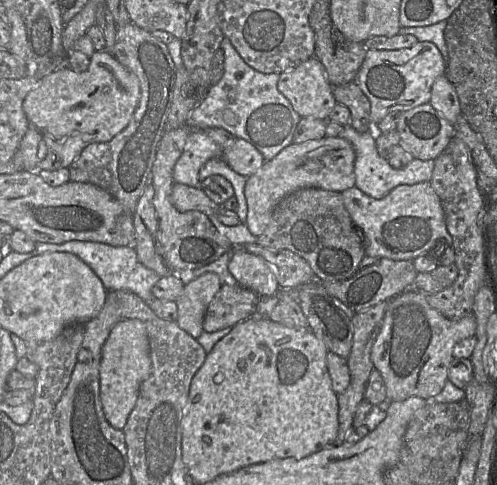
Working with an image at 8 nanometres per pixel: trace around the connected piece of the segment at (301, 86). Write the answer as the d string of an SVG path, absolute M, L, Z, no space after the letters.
M315 56L280 73L277 88L301 118L328 120L337 103L324 66Z

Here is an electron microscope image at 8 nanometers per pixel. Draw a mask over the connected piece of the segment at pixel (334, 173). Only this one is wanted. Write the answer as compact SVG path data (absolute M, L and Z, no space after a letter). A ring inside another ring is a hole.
M323 137L300 144L291 143L274 158L247 177L244 196L247 203L246 227L259 237L267 228L274 207L285 196L303 188L317 188L342 193L355 186L355 151L352 144L340 137Z

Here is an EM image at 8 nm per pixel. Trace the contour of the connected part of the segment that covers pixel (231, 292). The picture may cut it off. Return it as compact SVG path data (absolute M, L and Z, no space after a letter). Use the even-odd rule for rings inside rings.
M238 284L221 285L205 312L203 331L216 332L252 317L258 300L258 295Z

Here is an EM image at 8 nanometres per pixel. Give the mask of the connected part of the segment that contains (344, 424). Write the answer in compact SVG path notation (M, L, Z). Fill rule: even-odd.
M350 383L347 389L337 396L338 400L338 432L334 445L344 443L348 430L352 426L353 417L359 403L364 400L367 384Z

